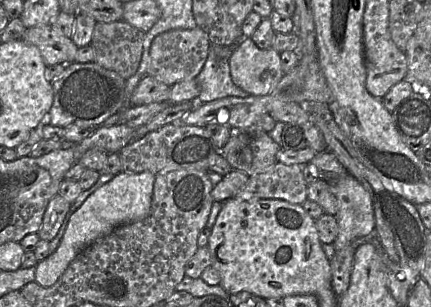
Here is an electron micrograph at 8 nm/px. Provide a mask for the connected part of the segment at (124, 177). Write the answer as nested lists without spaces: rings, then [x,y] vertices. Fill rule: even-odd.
[[[121,171],[89,195],[71,215],[57,249],[35,266],[35,282],[51,287],[65,272],[69,264],[88,246],[109,234],[122,224],[145,219],[150,212],[155,175],[150,172]]]

